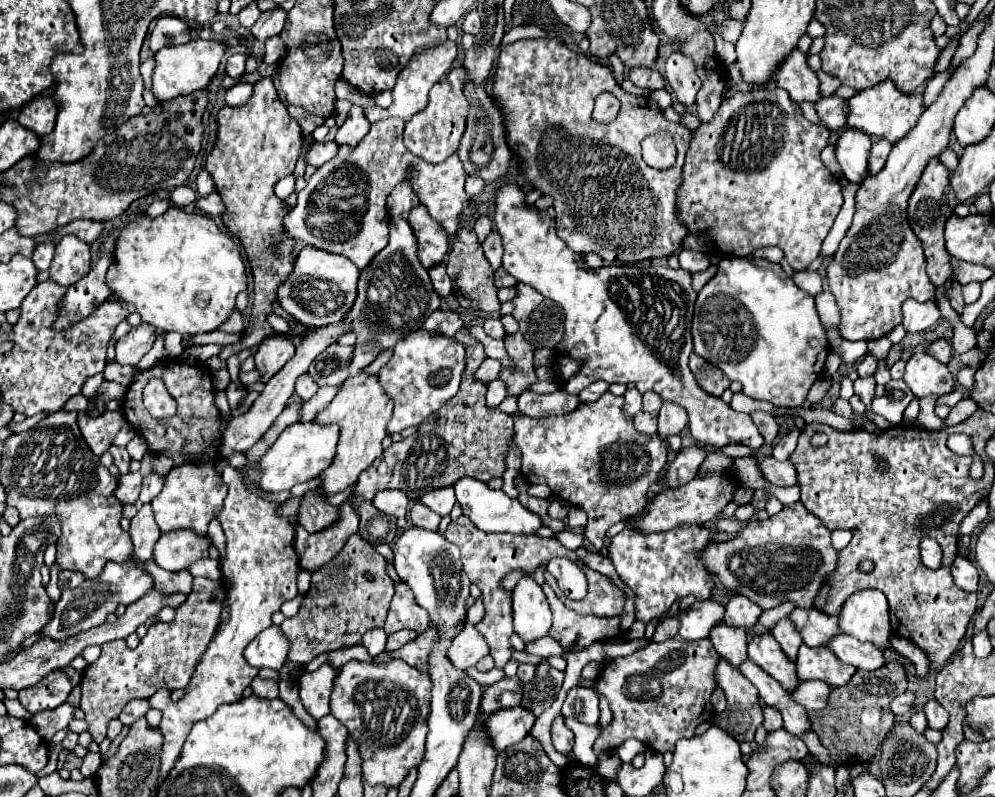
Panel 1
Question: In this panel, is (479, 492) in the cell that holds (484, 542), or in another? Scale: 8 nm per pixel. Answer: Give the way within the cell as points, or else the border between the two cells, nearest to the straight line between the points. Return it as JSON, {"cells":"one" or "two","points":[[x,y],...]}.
{"cells":"two","points":[[463,515],[466,515],[479,529],[481,529],[481,531],[486,531],[487,533],[510,533],[513,535],[524,536],[537,534]]}

